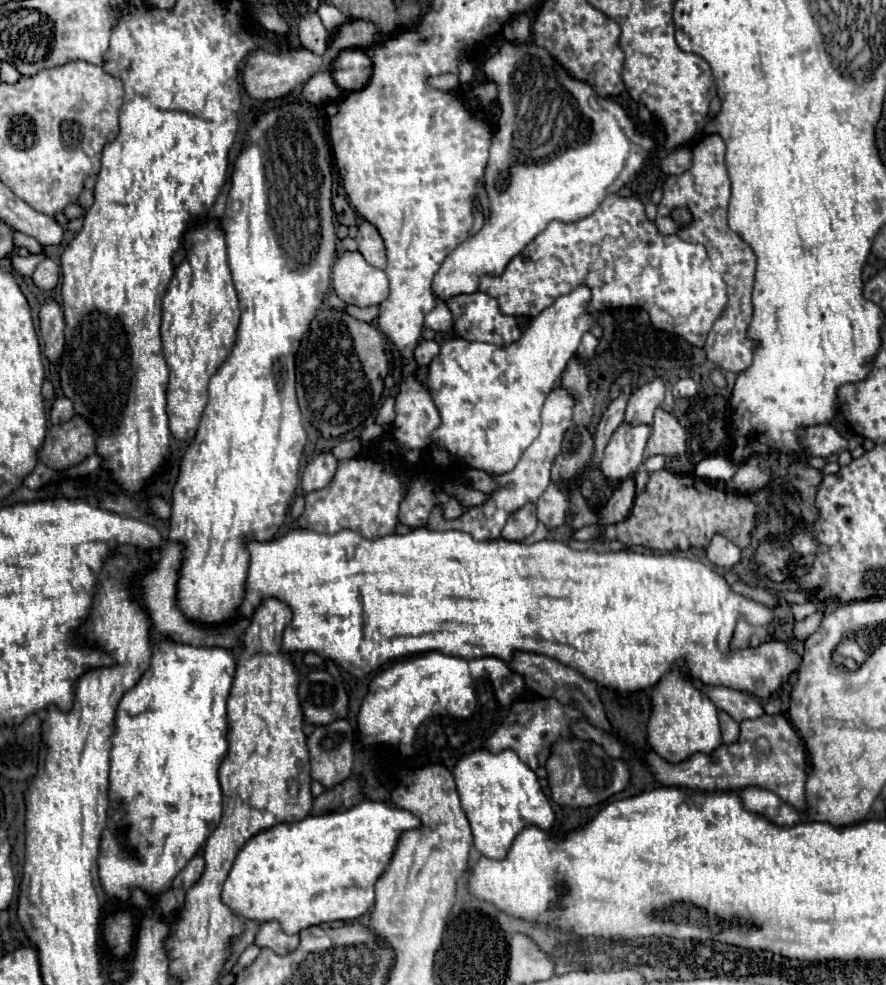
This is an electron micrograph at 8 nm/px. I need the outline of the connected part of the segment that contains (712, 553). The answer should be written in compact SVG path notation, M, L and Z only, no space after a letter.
M716 534L710 538L710 544L706 548L706 556L714 566L732 568L740 560L740 548L732 544L728 538Z

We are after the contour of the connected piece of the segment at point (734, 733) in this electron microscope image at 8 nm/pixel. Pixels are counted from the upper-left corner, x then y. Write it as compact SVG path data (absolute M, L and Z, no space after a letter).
M718 712L718 716L720 716L720 732L722 732L722 742L724 744L732 744L732 742L736 742L736 738L738 738L738 732L740 732L740 726L738 726L738 722L730 716L730 714L726 714L726 712Z

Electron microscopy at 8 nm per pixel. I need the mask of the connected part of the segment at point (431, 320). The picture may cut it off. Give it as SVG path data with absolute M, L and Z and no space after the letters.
M438 302L438 306L426 316L424 326L432 328L434 332L450 332L450 328L452 328L452 312L448 310L448 306L444 306L444 302Z

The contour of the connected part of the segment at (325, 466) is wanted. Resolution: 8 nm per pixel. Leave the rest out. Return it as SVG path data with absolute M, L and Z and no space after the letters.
M322 452L312 462L308 462L306 470L302 472L304 492L324 488L332 480L332 476L336 472L336 466L338 466L338 460L330 452Z

